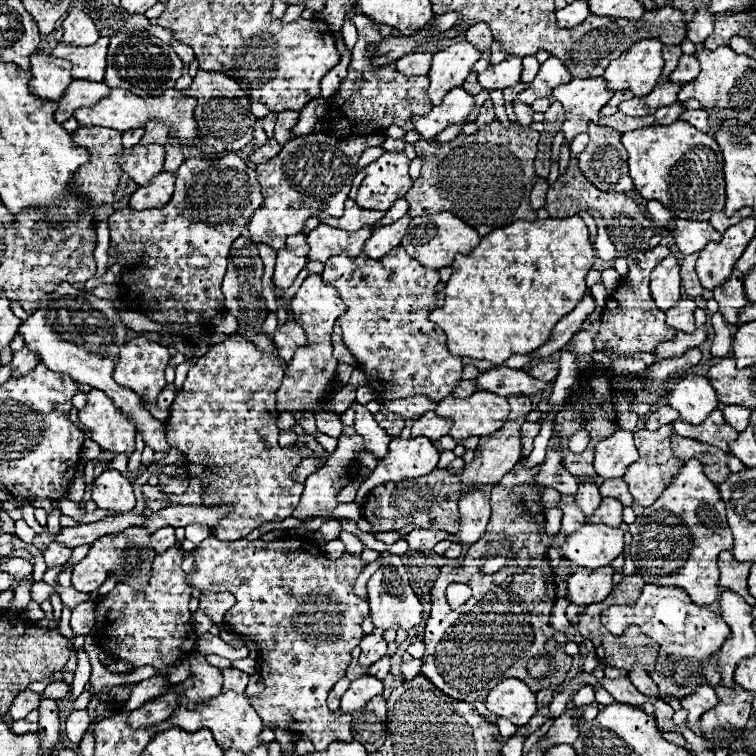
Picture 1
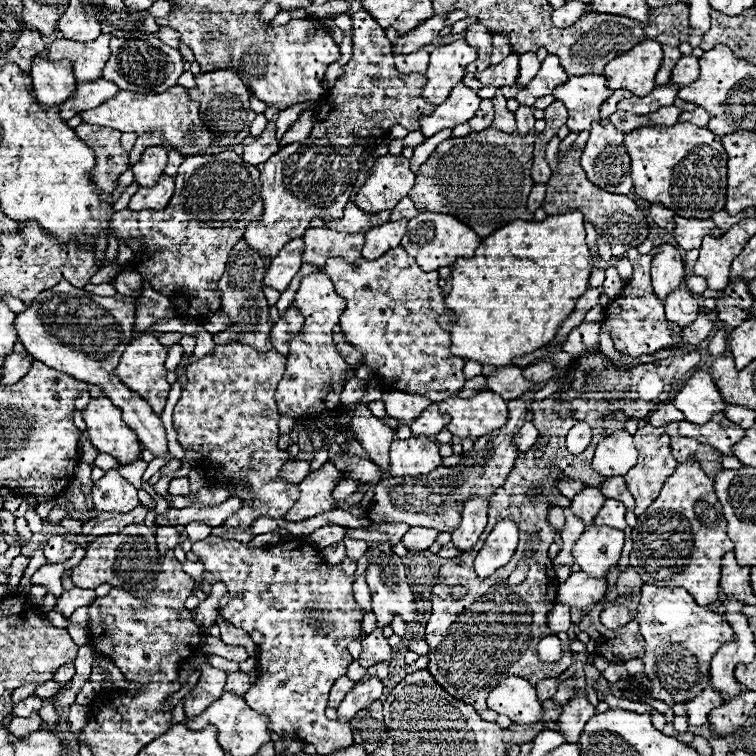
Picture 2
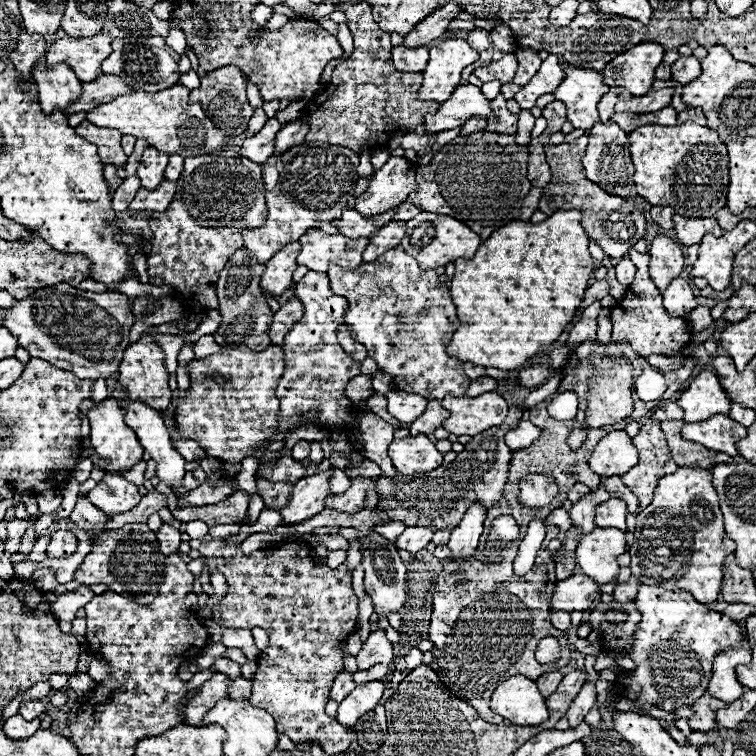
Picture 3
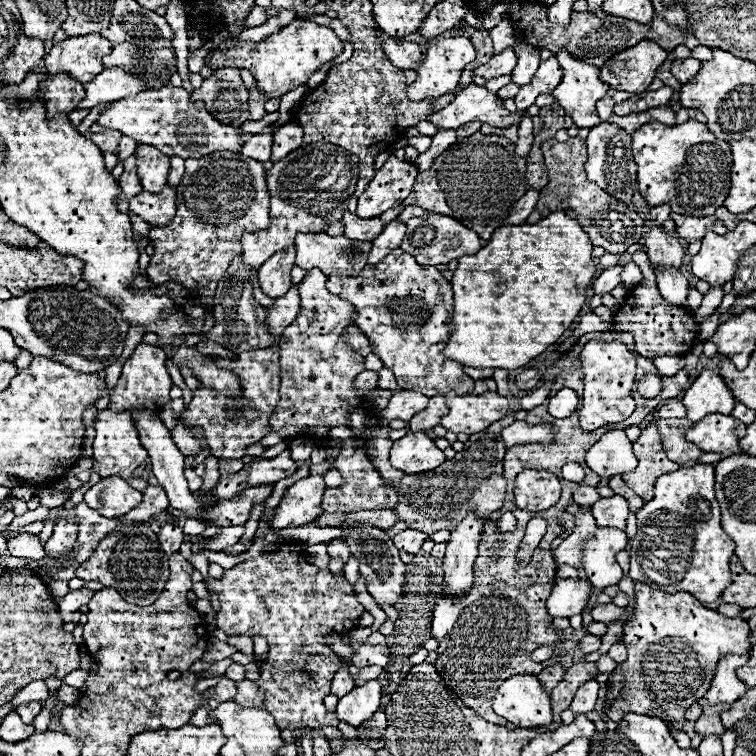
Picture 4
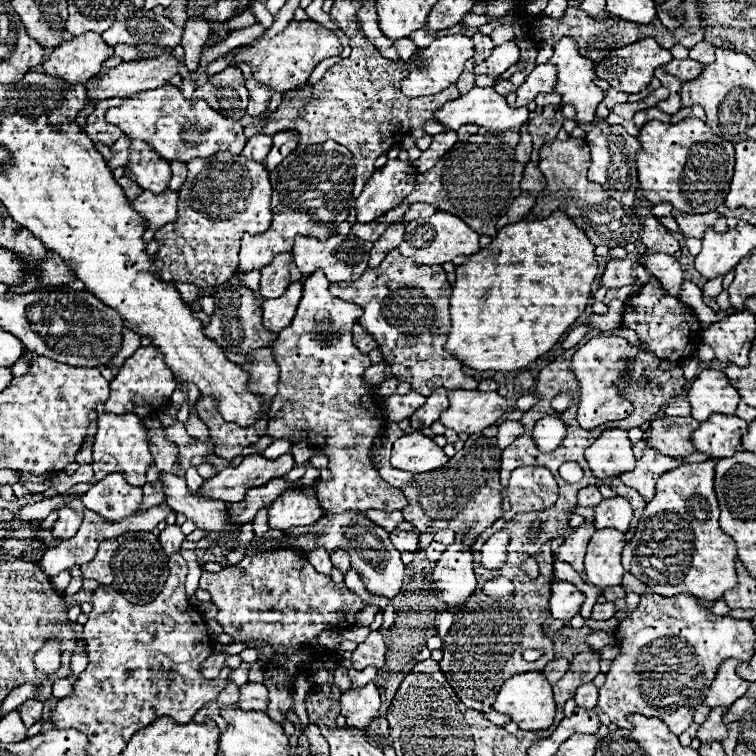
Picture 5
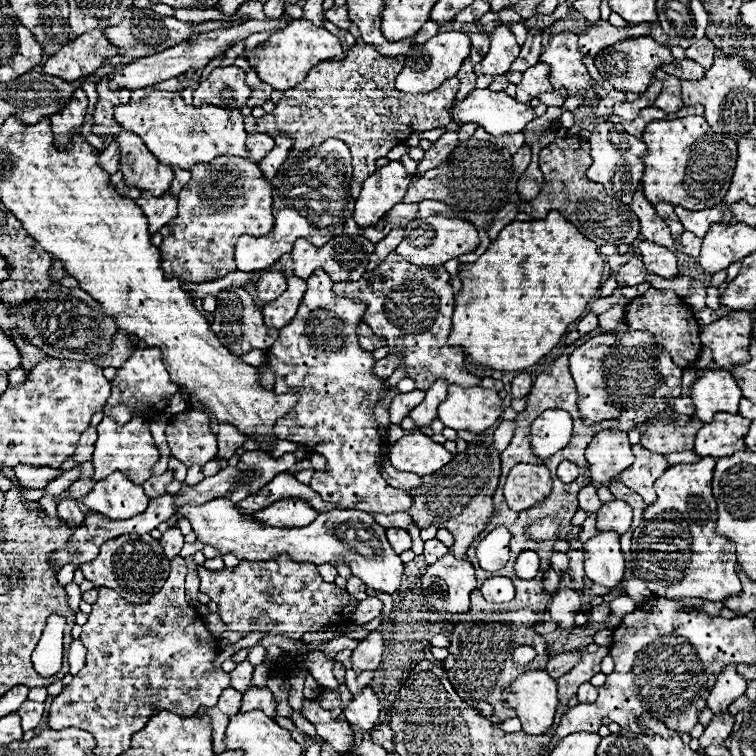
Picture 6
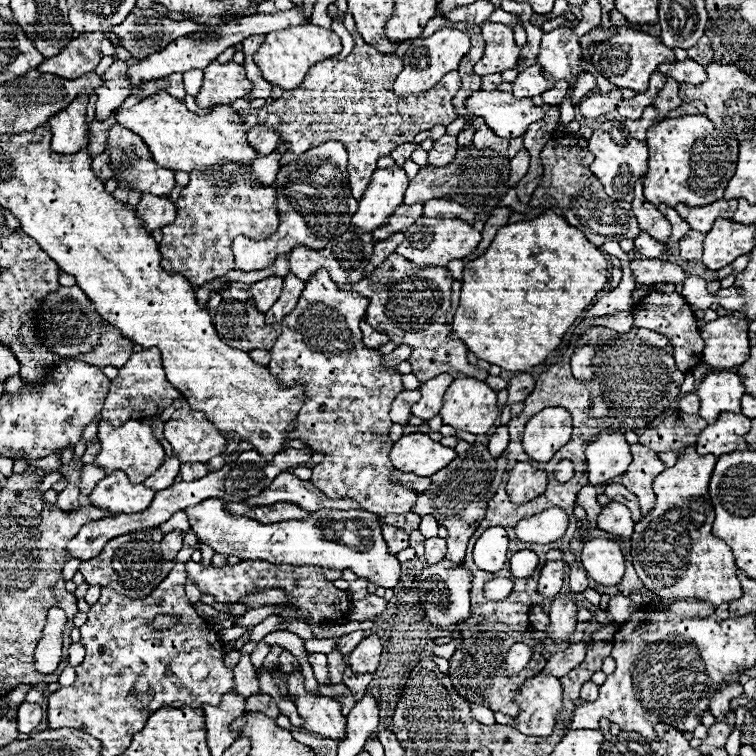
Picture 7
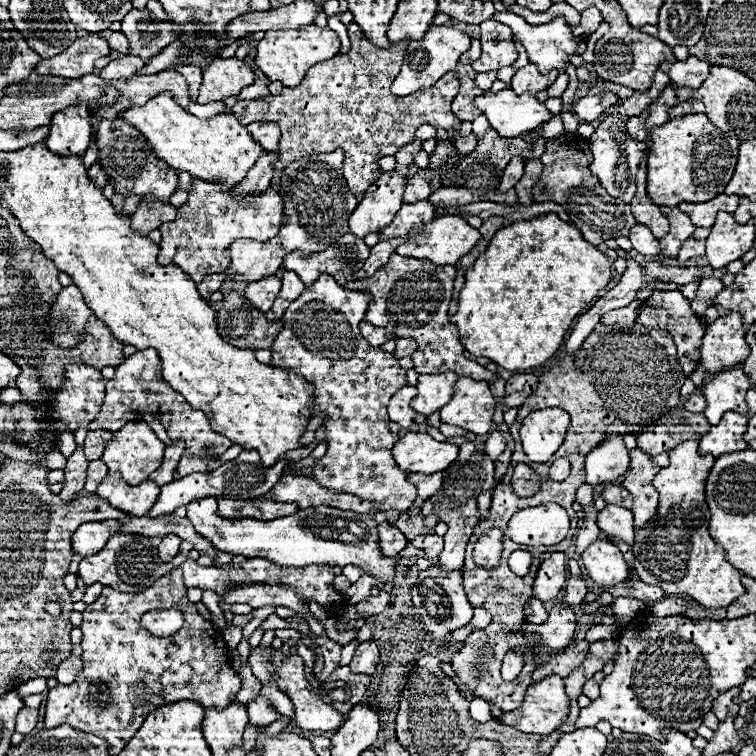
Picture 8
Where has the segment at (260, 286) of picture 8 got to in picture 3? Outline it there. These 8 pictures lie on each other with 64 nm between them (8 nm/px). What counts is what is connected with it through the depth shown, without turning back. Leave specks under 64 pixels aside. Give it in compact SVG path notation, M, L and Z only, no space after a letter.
M290 242L266 262L266 270L260 282L262 290L268 290L274 296L280 296L290 288L292 274L298 268L296 254L300 254L300 242Z

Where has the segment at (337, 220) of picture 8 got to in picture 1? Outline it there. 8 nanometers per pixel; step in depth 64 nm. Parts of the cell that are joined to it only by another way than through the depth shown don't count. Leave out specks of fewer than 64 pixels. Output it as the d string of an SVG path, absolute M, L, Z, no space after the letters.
M308 134L286 142L276 158L256 168L264 202L248 224L252 242L264 242L272 250L278 250L284 248L288 236L302 232L302 226L310 214L322 212L340 218L352 188L360 154L368 146L382 144L382 140L382 136L358 136L348 142L338 142L326 134Z

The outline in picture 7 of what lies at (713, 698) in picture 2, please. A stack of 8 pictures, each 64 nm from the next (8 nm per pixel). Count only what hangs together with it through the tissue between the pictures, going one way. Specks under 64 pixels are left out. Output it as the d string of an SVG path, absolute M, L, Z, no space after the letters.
M728 712L724 722L716 722L708 728L708 736L702 740L698 750L702 754L708 754L712 748L724 748L724 744L726 744L732 730L734 730L734 714Z

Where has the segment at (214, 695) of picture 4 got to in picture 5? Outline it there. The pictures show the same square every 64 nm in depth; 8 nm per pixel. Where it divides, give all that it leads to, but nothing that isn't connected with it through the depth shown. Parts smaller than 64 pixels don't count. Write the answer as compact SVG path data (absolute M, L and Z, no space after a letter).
M228 680L228 684L226 684L226 688L218 694L218 698L216 698L216 704L218 704L218 708L222 708L222 706L226 706L226 704L230 704L230 706L236 706L236 698L240 696L240 690L238 690L238 686L234 684L234 682L230 682Z

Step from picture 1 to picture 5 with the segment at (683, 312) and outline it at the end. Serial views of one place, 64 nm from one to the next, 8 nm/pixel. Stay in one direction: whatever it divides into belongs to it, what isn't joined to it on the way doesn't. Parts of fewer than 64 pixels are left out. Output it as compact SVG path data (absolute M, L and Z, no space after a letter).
M644 254L644 266L650 274L656 276L660 282L660 288L674 298L680 298L680 290L684 284L684 272L680 270L680 264L674 258L668 258L666 254Z

